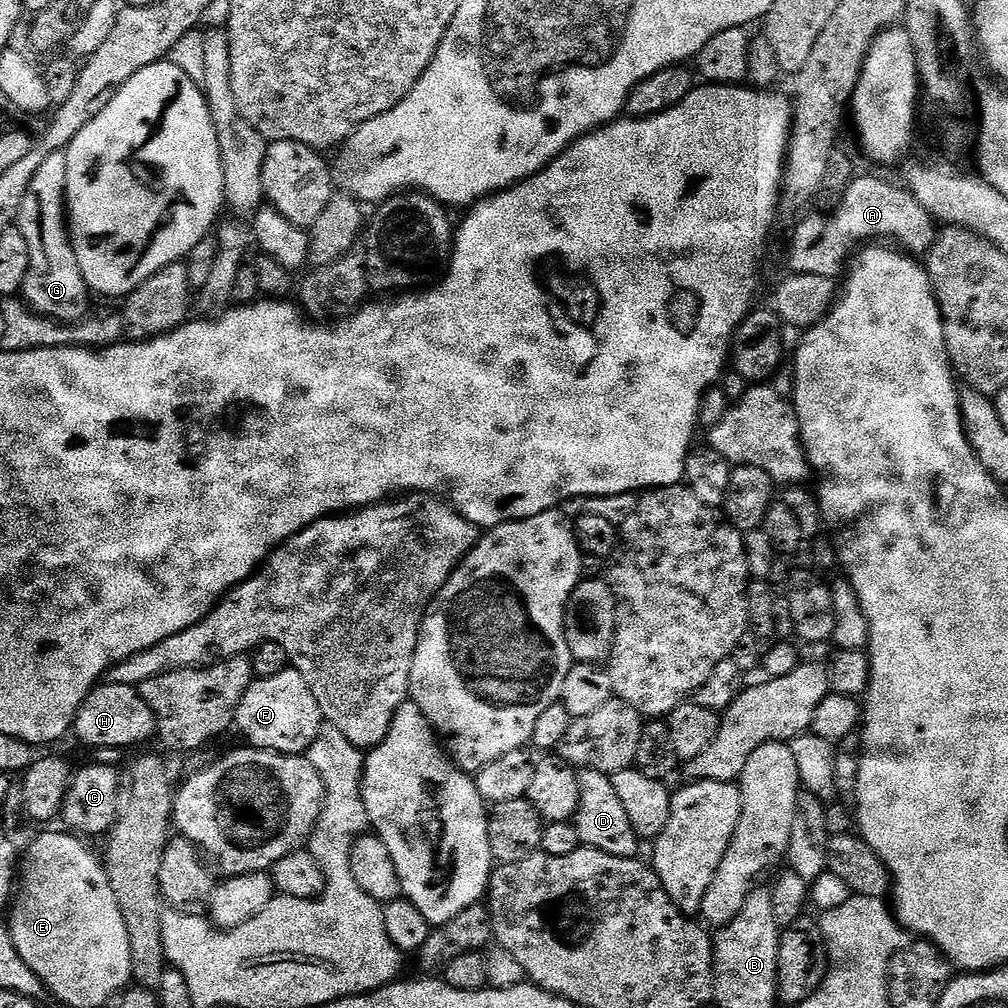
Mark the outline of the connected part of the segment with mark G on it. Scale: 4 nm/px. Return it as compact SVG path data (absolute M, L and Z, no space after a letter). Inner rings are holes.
M55 152L38 166L30 190L20 207L18 227L26 234L26 246L30 246L30 270L22 289L22 299L33 312L61 324L75 324L89 315L90 289L82 270L78 270L78 258L74 254L72 238L66 219L66 162L68 152Z

